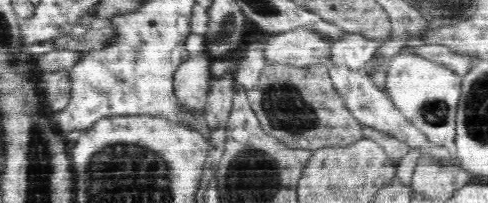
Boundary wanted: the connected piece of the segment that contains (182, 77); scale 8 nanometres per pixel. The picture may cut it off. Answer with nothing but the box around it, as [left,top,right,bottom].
[173,50,214,111]

